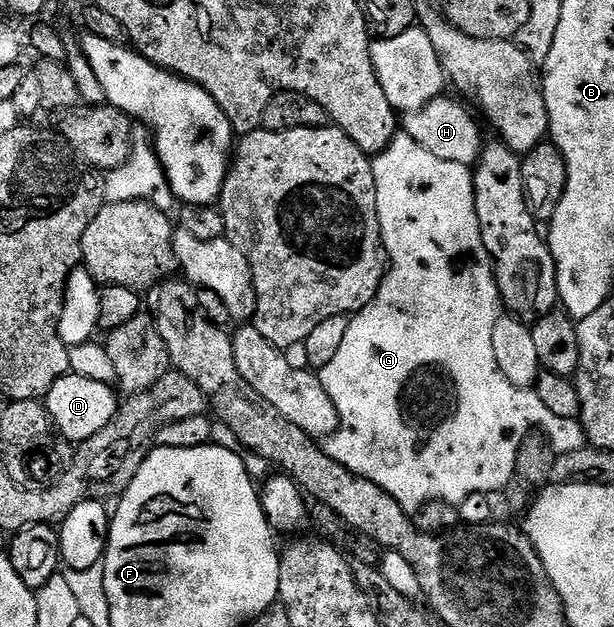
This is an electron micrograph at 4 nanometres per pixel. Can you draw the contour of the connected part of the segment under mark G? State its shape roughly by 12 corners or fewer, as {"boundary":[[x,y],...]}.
{"boundary":[[372,160],[388,265],[318,372],[328,456],[412,514],[539,430],[494,358],[473,169]]}

